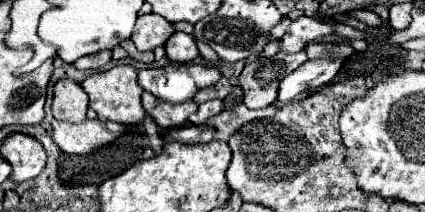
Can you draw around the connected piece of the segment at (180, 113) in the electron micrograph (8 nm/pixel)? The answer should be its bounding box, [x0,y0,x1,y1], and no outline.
[142,92,198,130]

